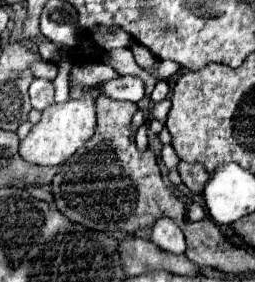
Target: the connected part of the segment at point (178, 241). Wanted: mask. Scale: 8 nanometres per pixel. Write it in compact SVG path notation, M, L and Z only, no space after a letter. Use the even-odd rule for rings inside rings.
M160 219L156 221L154 229L152 229L152 237L150 241L154 245L158 245L160 249L168 251L168 253L174 253L174 255L180 255L184 253L186 245L184 245L184 233L180 231L180 227L170 221L170 219Z

